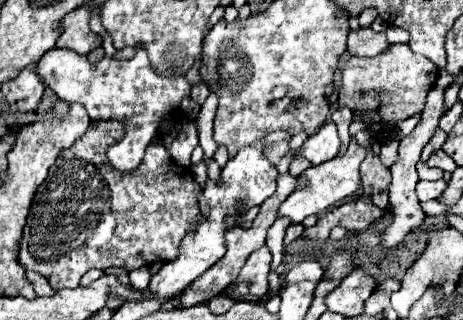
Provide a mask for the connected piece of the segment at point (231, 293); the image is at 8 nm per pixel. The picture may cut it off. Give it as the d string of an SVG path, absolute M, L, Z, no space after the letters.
M235 282L235 284L227 286L221 294L231 298L231 300L235 300L235 302L259 302L259 304L265 304L269 300L269 296L271 296L271 290L267 290L263 296L253 296L249 292L249 284L247 282Z

